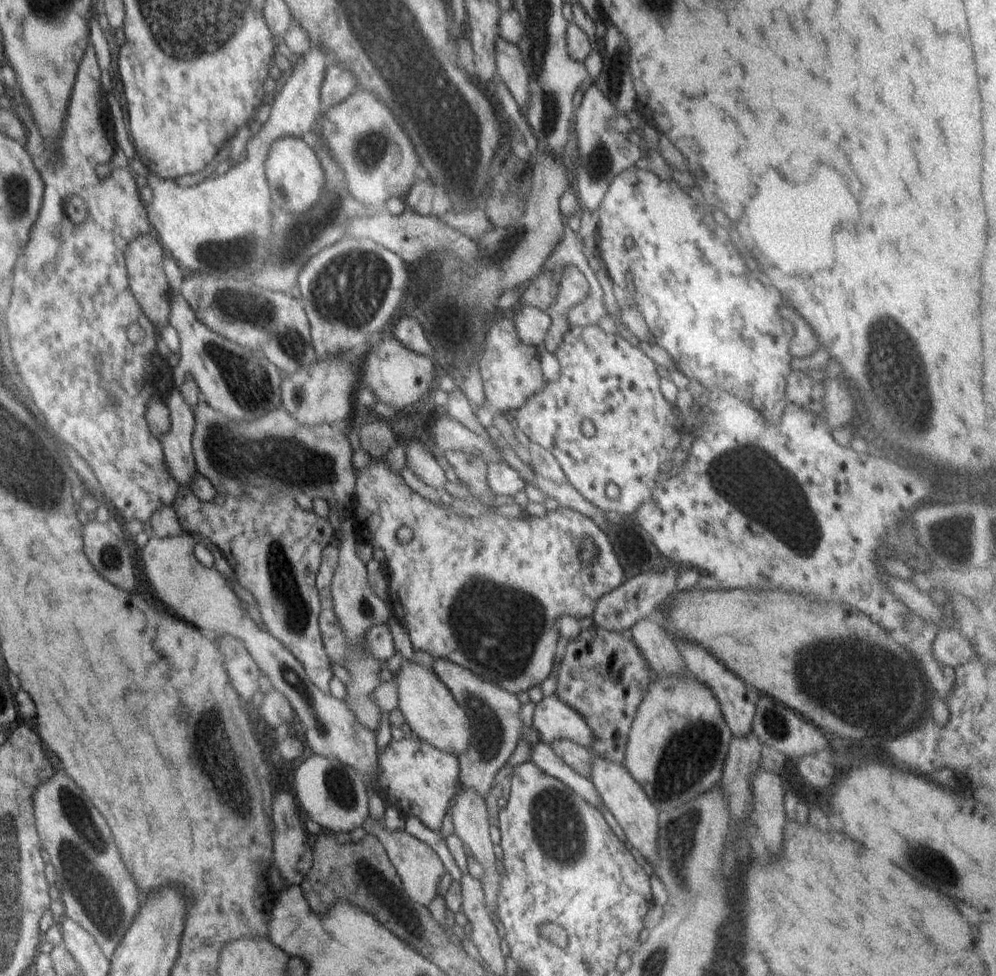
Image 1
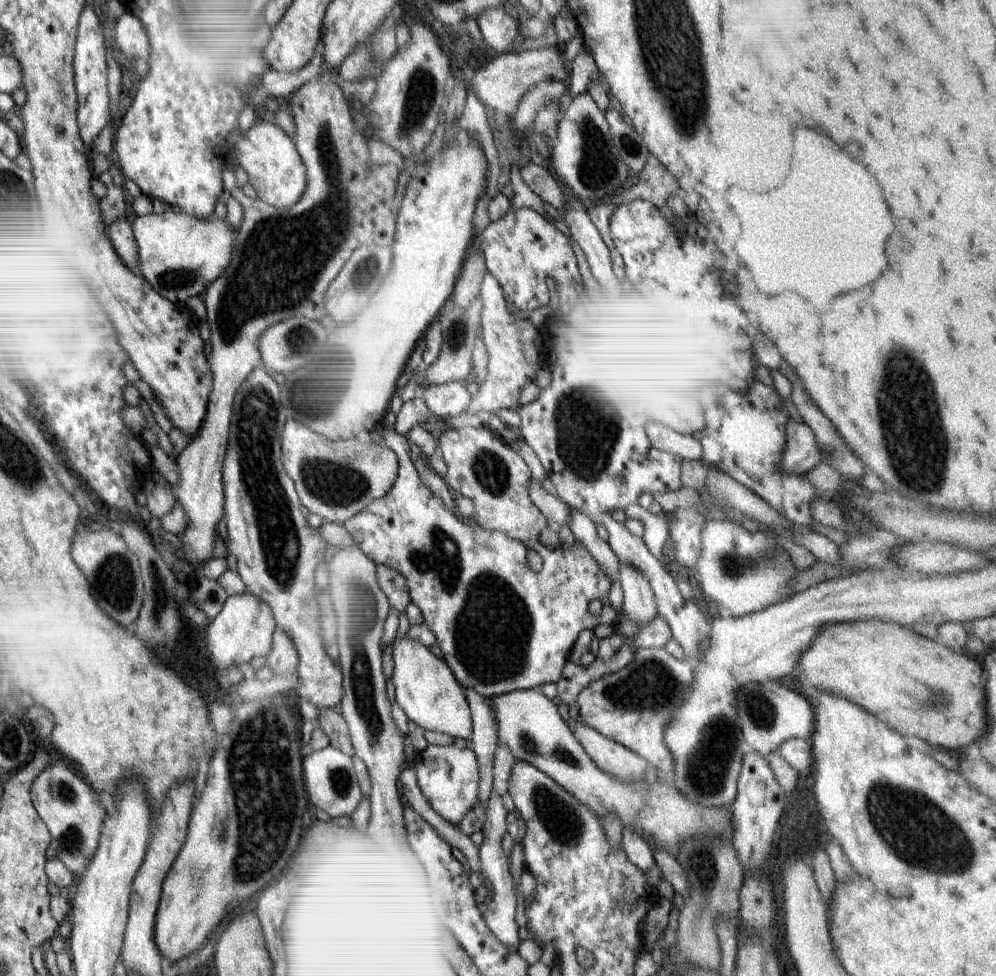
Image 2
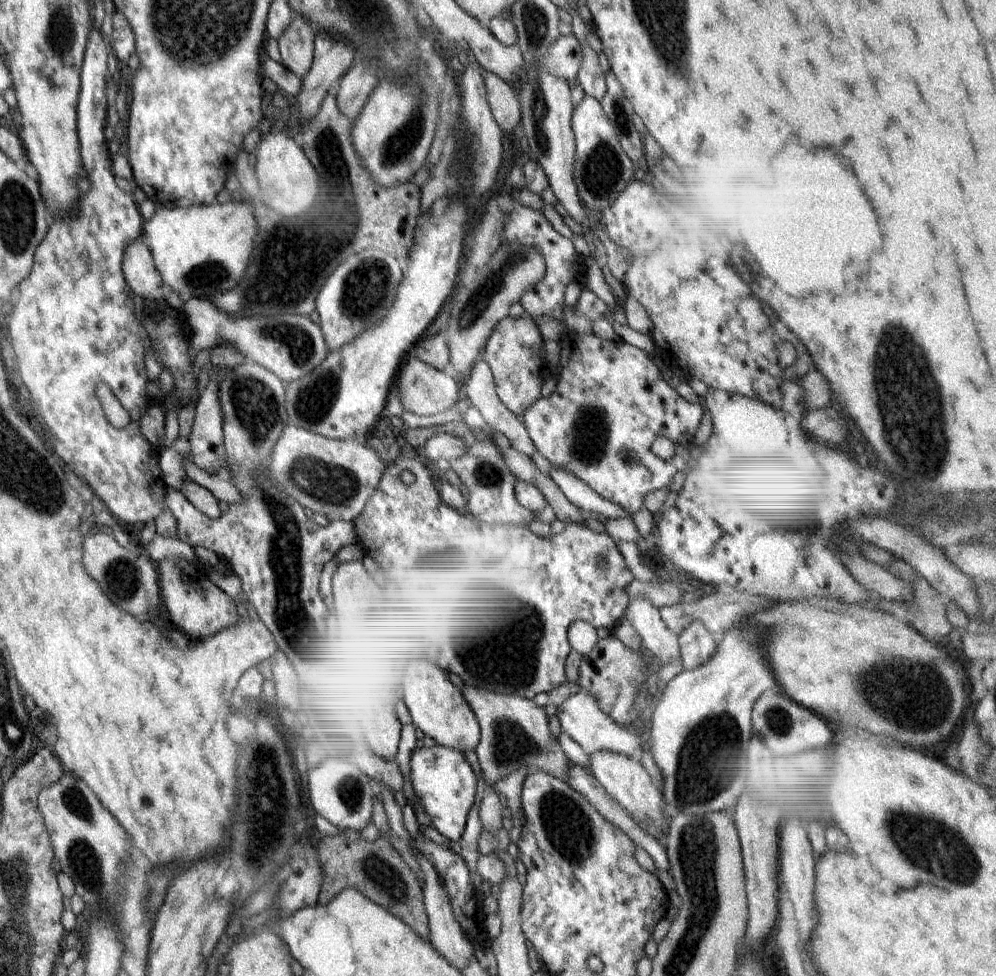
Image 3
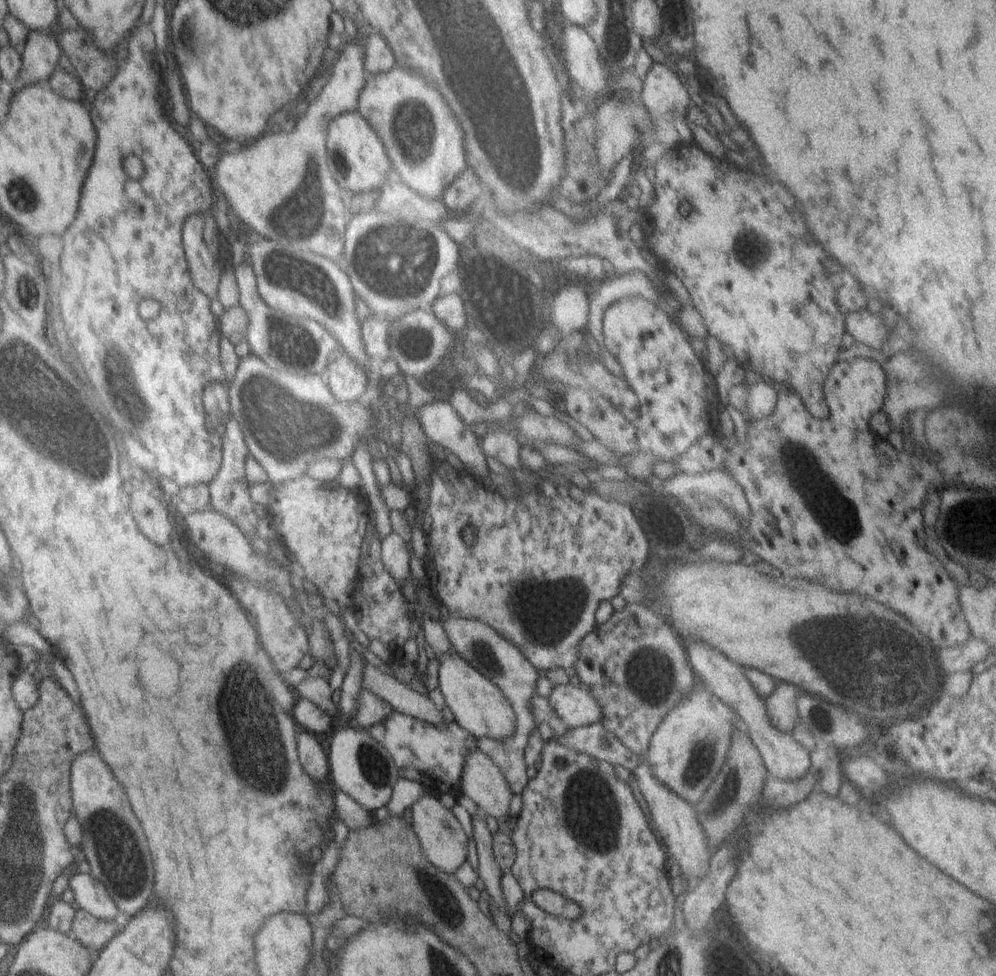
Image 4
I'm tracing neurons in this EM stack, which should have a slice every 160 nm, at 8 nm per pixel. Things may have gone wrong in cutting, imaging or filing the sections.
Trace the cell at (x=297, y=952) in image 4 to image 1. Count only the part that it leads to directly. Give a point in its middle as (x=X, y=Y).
(x=255, y=972)

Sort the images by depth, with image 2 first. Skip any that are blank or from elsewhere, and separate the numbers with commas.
2, 3, 1, 4

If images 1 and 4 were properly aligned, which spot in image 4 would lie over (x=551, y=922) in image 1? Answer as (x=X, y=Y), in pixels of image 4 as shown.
(x=569, y=896)

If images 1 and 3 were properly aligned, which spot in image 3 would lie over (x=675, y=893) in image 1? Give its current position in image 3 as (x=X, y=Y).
(x=698, y=901)

